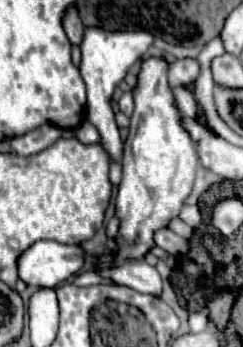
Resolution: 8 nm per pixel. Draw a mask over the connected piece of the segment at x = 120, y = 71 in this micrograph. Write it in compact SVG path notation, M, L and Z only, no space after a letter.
M86 28L84 40L80 44L82 50L82 64L80 74L86 82L88 90L88 102L86 102L86 120L92 122L100 134L100 142L104 150L110 154L112 162L118 162L122 158L122 138L118 134L118 126L114 122L114 112L110 106L110 96L114 88L120 84L120 80L126 76L128 68L140 60L148 48L154 44L154 36L150 32L138 30L138 32L108 32L102 28Z

